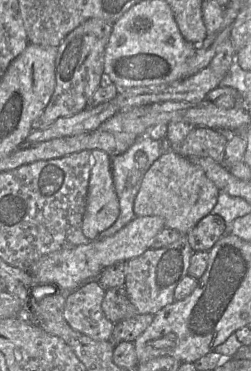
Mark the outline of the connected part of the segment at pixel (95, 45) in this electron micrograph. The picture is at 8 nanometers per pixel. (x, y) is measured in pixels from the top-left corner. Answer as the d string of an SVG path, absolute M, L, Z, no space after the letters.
M92 18L71 31L57 47L55 61L56 86L49 103L34 120L33 129L44 129L60 117L73 116L87 108L89 98L103 84L105 48L113 23Z

